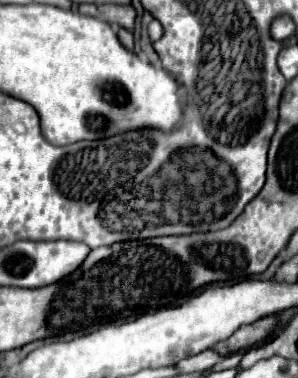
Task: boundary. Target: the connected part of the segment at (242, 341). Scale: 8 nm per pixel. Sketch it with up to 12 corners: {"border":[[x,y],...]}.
{"border":[[278,318],[238,328],[212,350],[222,356],[248,350],[274,332]]}

